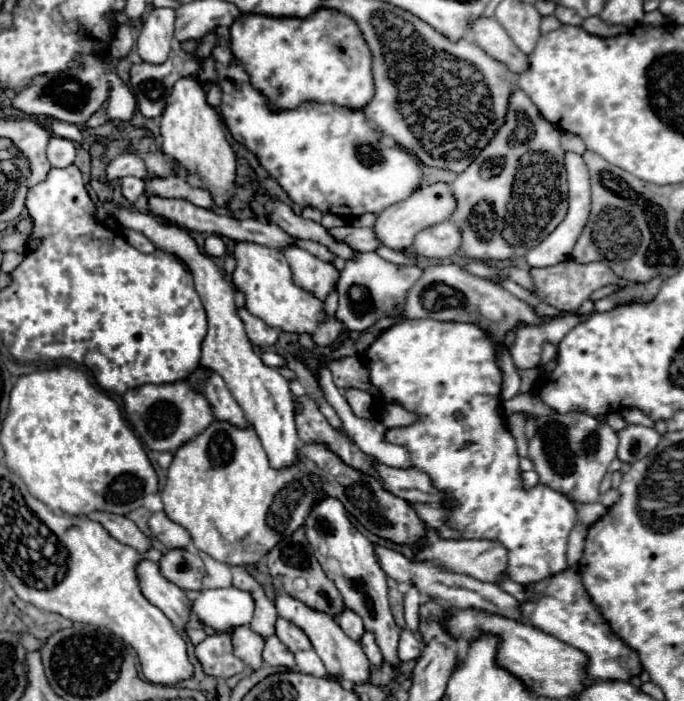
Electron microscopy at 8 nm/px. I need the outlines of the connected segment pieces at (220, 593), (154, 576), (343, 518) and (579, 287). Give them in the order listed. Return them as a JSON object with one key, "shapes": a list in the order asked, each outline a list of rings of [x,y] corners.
{"shapes":[[[[235,586],[203,590],[197,600],[193,600],[193,612],[201,622],[217,632],[231,632],[237,626],[251,622],[255,610],[255,600],[251,592],[239,590]]],[[[139,562],[139,578],[143,596],[155,604],[163,614],[179,628],[185,630],[191,616],[191,600],[185,596],[185,590],[165,580],[159,572],[157,562]]],[[[309,476],[309,480],[321,494],[319,500],[315,500],[309,516],[305,518],[305,536],[315,552],[315,558],[323,566],[325,574],[339,588],[347,608],[351,608],[355,614],[361,616],[367,632],[375,634],[375,642],[381,648],[385,662],[389,662],[393,668],[399,668],[401,660],[397,656],[397,642],[399,642],[401,628],[395,624],[389,612],[387,576],[377,562],[373,544],[351,524],[345,506],[337,498],[323,494],[321,480],[317,476]]],[[[565,260],[555,266],[549,266],[549,268],[533,268],[529,272],[537,286],[535,294],[551,306],[565,306],[565,308],[579,308],[589,298],[591,292],[595,292],[607,284],[615,284],[615,272],[611,272],[611,268],[605,266],[603,262],[579,264],[575,260]]]]}

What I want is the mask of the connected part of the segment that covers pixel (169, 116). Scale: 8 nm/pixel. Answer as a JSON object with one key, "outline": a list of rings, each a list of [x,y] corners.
{"outline":[[[183,78],[173,86],[173,92],[167,100],[167,106],[161,114],[161,148],[163,154],[175,160],[189,176],[195,176],[211,192],[215,208],[227,206],[231,200],[227,192],[235,186],[237,160],[225,140],[221,116],[205,100],[205,94],[195,78]]]}

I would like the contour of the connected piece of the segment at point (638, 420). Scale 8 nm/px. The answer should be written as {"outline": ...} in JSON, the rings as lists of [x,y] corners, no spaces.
{"outline":[[[625,408],[623,412],[621,412],[621,418],[627,422],[627,424],[639,424],[639,426],[655,426],[655,422],[647,416],[647,414],[643,414],[641,410],[637,410],[637,408]]]}

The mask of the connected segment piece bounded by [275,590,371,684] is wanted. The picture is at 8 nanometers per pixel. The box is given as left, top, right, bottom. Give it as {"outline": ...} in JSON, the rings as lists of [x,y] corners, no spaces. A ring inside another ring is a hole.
{"outline":[[[279,590],[277,594],[277,600],[275,600],[275,606],[277,606],[277,612],[279,616],[283,616],[285,620],[291,620],[293,624],[297,624],[299,628],[303,628],[315,648],[315,652],[319,654],[319,658],[323,660],[327,672],[335,678],[335,680],[351,680],[353,684],[367,684],[369,682],[369,660],[365,656],[365,652],[361,650],[361,644],[351,640],[335,620],[331,620],[331,616],[323,614],[323,612],[311,612],[311,608],[307,608],[303,602],[287,596],[285,592]]]}

